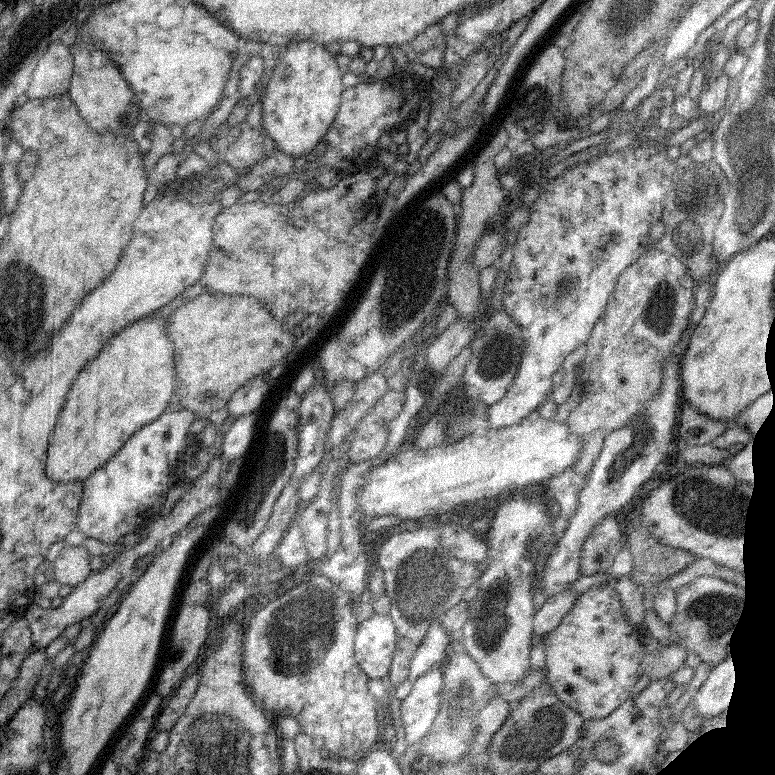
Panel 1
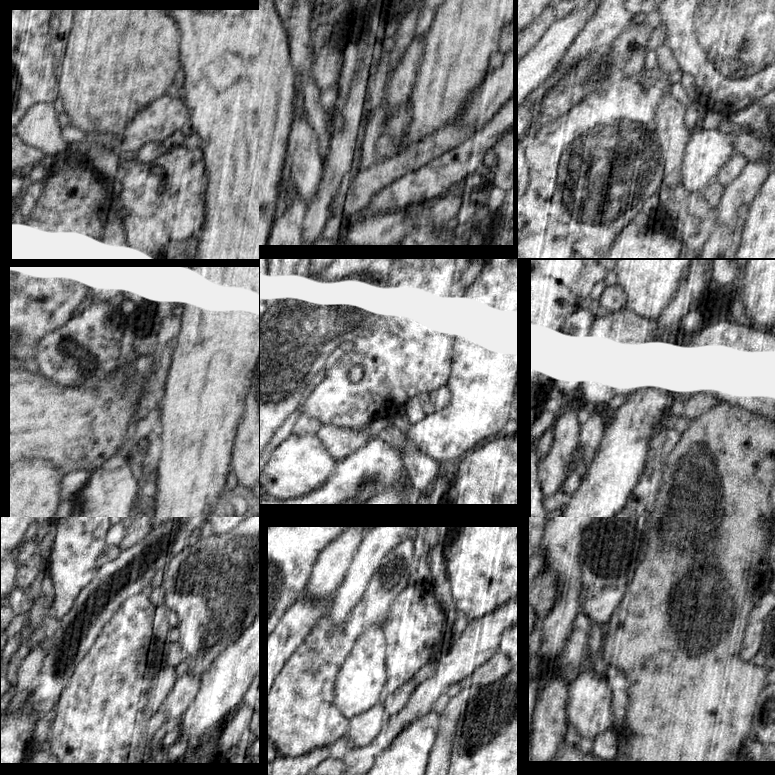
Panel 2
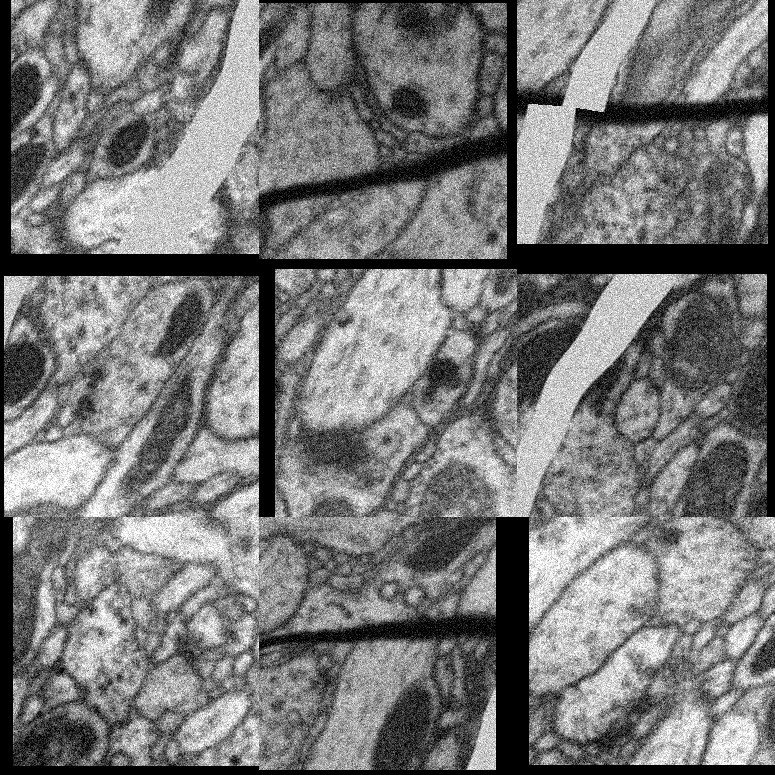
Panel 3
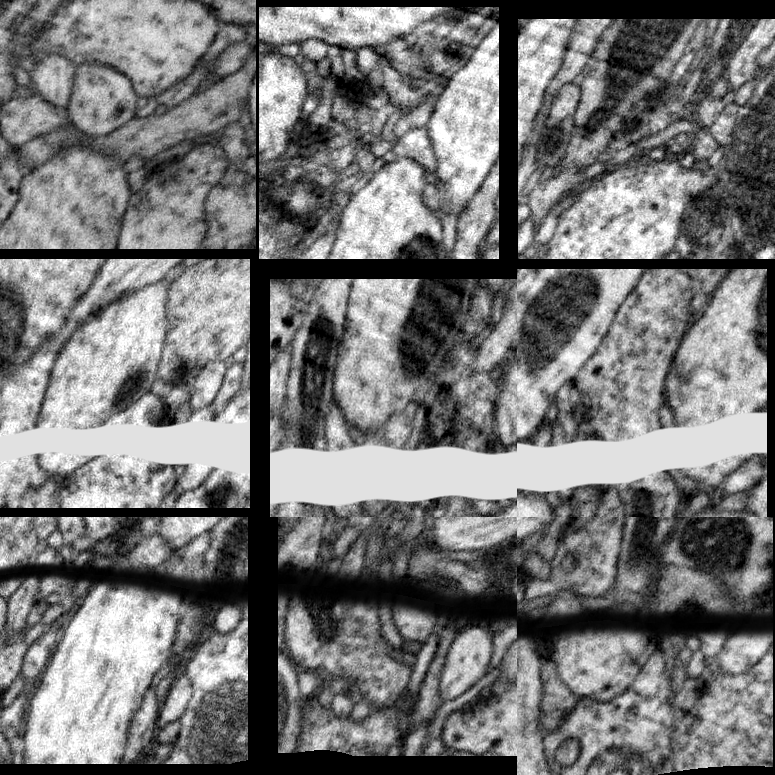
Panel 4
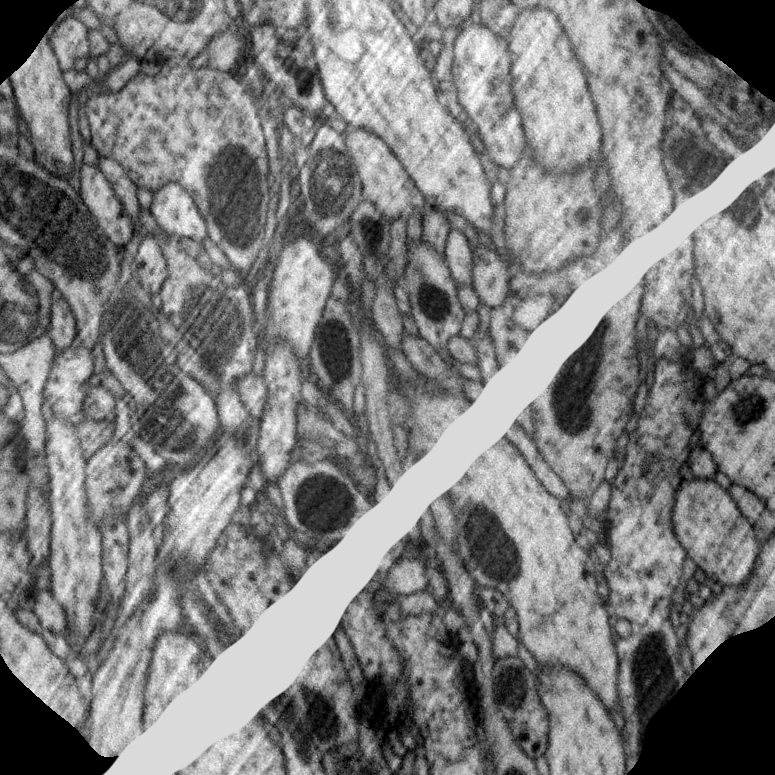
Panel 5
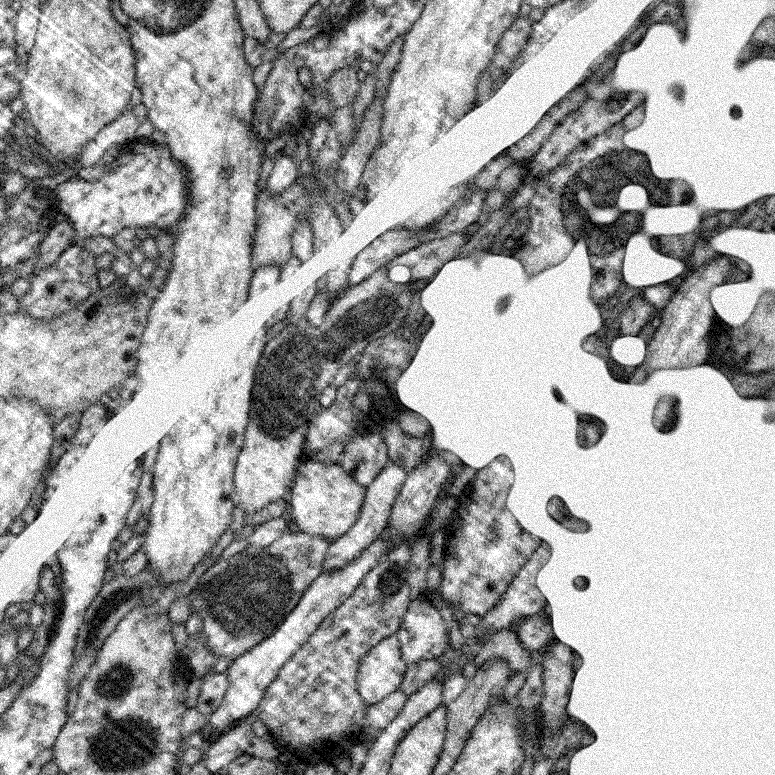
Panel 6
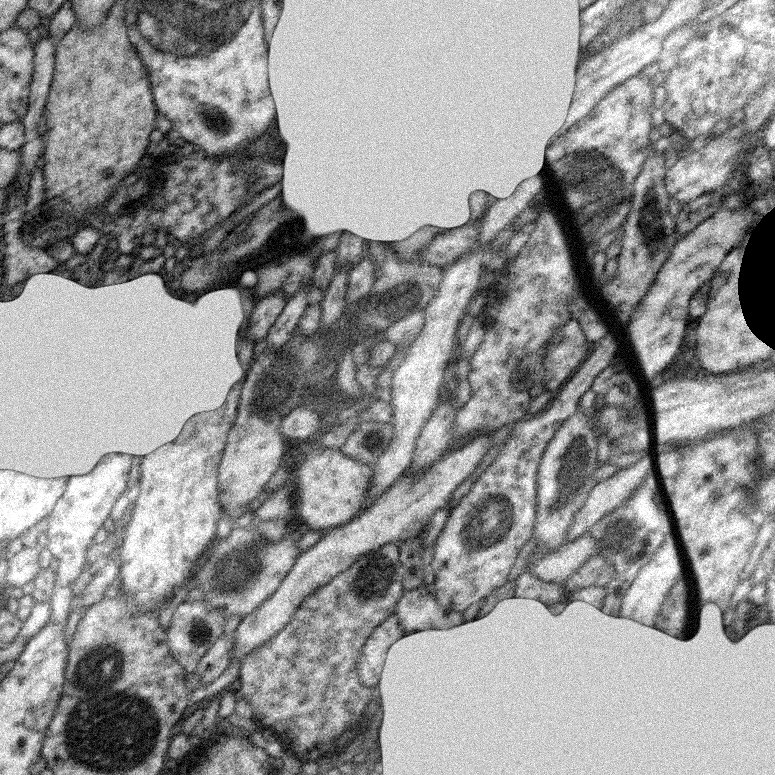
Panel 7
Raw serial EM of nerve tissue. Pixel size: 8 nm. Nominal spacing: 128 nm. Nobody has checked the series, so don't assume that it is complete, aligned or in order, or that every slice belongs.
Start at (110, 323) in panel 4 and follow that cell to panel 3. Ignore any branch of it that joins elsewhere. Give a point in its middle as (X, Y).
(596, 613)

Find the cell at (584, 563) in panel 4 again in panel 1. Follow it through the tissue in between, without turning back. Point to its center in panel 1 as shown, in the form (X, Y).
(608, 539)

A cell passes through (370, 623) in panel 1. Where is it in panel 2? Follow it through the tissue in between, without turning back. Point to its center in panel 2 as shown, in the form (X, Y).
(361, 680)

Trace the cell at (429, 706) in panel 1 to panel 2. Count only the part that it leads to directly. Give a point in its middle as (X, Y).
(398, 772)

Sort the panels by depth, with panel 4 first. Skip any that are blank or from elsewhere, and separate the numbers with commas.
4, 1, 3, 5, 7, 6, 2

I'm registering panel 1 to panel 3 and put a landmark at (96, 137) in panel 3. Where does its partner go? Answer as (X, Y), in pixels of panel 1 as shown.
(348, 415)

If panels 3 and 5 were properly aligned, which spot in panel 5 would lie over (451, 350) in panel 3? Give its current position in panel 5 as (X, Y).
(308, 88)

